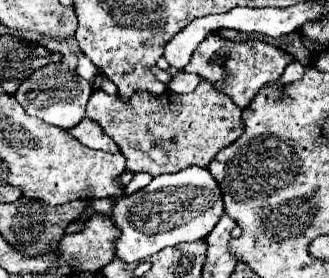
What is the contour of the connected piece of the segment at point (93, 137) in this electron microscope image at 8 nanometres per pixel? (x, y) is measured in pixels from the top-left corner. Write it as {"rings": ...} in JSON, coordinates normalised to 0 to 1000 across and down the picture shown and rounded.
{"rings":[[[249,428],[225,464],[213,464],[213,486],[231,493],[243,514],[280,536],[328,543],[328,550],[359,550],[359,522],[310,471],[310,457],[274,428]]]}

